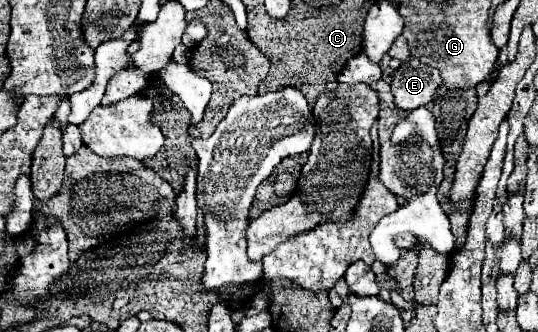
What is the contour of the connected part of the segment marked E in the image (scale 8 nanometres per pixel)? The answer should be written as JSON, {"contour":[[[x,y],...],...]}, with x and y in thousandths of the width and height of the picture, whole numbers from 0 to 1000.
{"contour":[[[775,175],[757,181],[730,223],[734,319],[745,331],[771,331],[805,307],[820,259],[820,223],[812,205],[783,193]]]}

